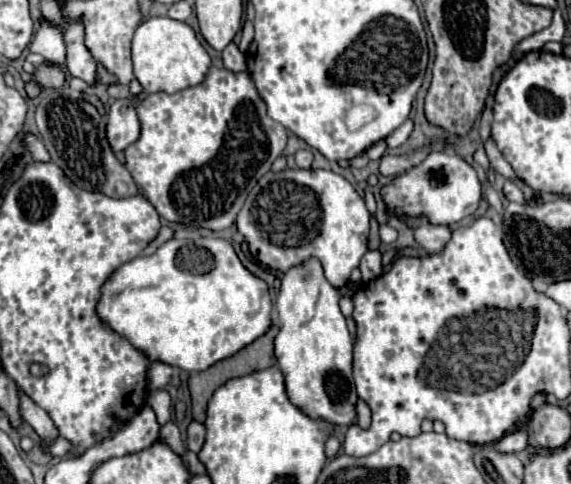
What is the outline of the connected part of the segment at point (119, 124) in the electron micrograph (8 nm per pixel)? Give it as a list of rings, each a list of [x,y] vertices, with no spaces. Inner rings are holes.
[[[114,100],[108,110],[106,138],[114,152],[122,152],[134,140],[138,140],[140,122],[130,100]]]

